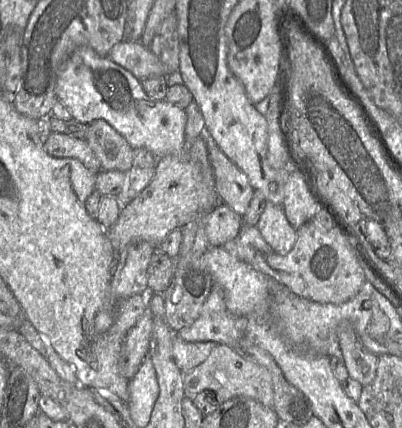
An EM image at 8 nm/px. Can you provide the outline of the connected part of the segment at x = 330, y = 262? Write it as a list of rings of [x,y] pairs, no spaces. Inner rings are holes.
[[[305,223],[297,229],[297,240],[287,255],[262,253],[244,244],[239,236],[222,247],[255,270],[287,287],[295,295],[320,304],[343,304],[352,299],[367,281],[364,270],[351,247],[334,227],[320,229],[318,224]]]

